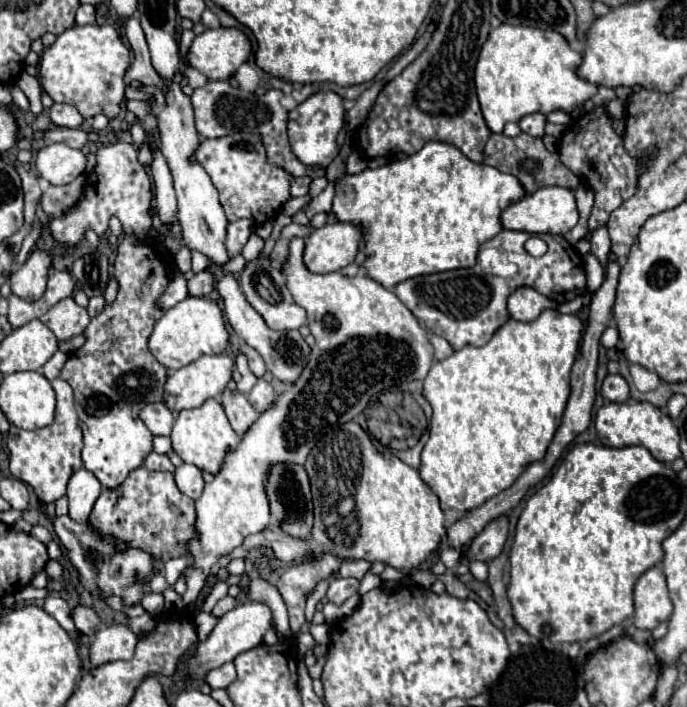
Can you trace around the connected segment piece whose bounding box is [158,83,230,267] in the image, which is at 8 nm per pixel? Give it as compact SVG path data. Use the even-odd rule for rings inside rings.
M170 83L166 89L166 105L158 111L158 133L162 139L162 155L168 159L168 167L174 177L174 189L178 197L178 219L182 225L184 243L190 249L204 253L210 263L216 267L224 267L230 261L226 249L226 217L224 209L218 201L218 191L212 185L206 171L190 161L190 155L198 147L198 131L194 127L194 113L190 97L182 92L180 85Z

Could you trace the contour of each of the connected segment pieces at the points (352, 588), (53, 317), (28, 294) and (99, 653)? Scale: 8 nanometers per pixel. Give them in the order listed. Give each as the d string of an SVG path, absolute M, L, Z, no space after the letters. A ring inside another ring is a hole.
M336 577L336 579L330 581L330 587L328 587L326 597L328 597L328 601L332 601L334 605L342 605L348 597L356 595L358 587L360 587L360 579L354 579L354 577L346 577L346 579Z
M66 297L50 307L50 311L40 317L40 321L56 335L58 341L70 341L86 329L90 317L84 307L76 305L72 297Z
M34 251L28 261L10 275L12 293L24 301L36 301L46 289L50 257L44 251Z
M110 625L98 629L90 647L90 663L92 667L100 667L112 661L128 661L134 655L136 643L138 637L130 631L130 627Z

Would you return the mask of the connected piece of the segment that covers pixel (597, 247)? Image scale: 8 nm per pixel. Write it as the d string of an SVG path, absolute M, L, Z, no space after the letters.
M600 227L598 231L594 231L594 235L590 239L590 253L606 267L606 263L610 259L610 239L608 239L606 227Z

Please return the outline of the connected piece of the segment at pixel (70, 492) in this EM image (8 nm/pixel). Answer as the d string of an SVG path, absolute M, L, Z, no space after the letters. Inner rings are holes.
M86 469L76 471L70 477L68 489L66 489L66 497L70 501L70 513L68 515L78 523L86 523L98 495L100 495L98 479L94 475L90 475L90 471L86 471Z

